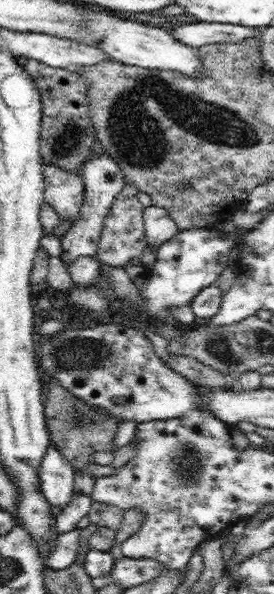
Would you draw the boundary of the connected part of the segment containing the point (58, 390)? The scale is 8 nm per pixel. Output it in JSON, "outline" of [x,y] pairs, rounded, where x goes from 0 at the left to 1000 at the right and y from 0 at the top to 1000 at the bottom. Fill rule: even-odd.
{"outline":[[[172,638],[161,650],[179,653],[164,684],[168,714],[182,729],[190,749],[237,768],[266,786],[266,793],[325,795],[318,779],[343,779],[350,759],[420,761],[412,739],[442,709],[387,692],[277,670],[245,653],[230,652],[204,638]]]}

